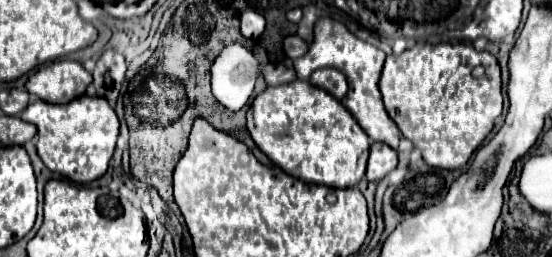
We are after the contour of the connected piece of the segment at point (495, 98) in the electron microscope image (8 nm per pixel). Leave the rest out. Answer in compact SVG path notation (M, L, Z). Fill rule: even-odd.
M464 42L420 44L398 56L388 56L380 92L388 116L432 168L456 170L466 166L502 114L498 60L490 52L476 52L472 44Z

